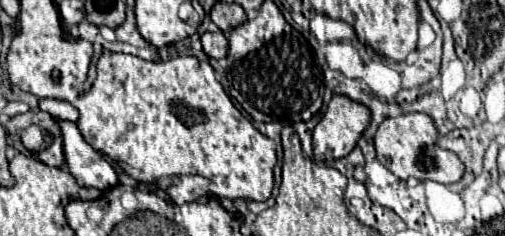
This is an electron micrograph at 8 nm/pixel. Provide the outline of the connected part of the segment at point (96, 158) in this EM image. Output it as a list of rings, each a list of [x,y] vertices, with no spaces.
[[[54,119],[54,121],[58,123],[60,133],[62,133],[62,149],[64,149],[66,167],[76,177],[78,185],[94,187],[100,191],[116,187],[118,177],[112,165],[84,141],[76,123],[64,121],[64,119]]]

